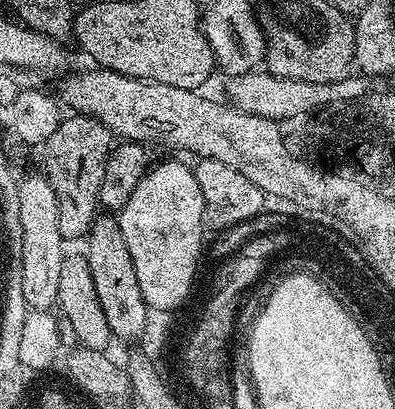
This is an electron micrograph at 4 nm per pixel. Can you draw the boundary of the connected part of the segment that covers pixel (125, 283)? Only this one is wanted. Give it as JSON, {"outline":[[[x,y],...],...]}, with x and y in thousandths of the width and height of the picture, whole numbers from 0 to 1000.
{"outline":[[[281,523],[243,526],[241,540],[223,562],[215,594],[215,623],[225,641],[225,660],[235,667],[235,702],[246,709],[246,731],[256,738],[256,758],[266,758],[266,787],[276,787],[276,807],[284,824],[311,836],[332,836],[332,782],[337,773],[352,778],[352,748],[372,743],[352,738],[357,719],[357,689],[347,689],[347,658],[337,653],[337,628],[327,623],[327,601],[316,601],[316,572],[306,572],[306,553],[299,535]]]}

